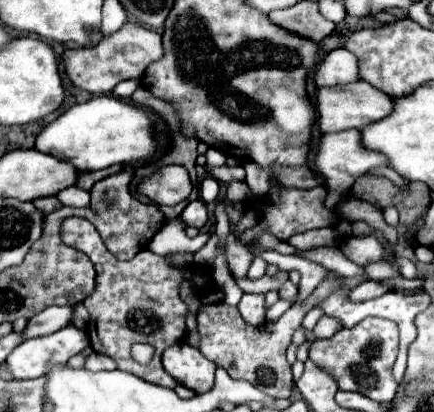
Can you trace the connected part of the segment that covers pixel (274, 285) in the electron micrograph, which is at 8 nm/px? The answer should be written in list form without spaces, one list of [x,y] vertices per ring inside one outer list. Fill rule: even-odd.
[[[279,271],[275,277],[261,277],[261,279],[255,279],[255,281],[251,281],[251,279],[247,279],[247,277],[243,277],[243,279],[235,279],[237,281],[237,285],[245,291],[245,293],[267,293],[267,291],[277,291],[279,287],[281,287],[281,283],[285,283],[289,279],[289,275],[285,273],[285,271]]]

